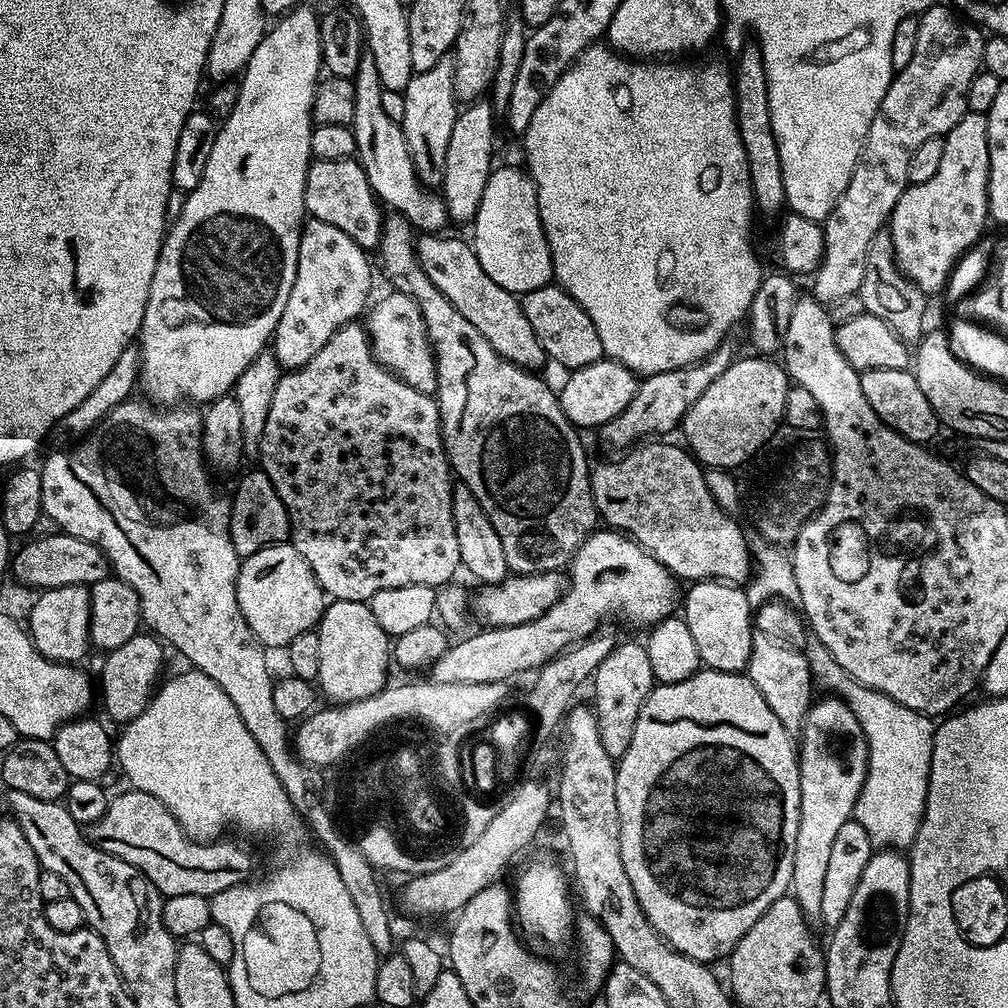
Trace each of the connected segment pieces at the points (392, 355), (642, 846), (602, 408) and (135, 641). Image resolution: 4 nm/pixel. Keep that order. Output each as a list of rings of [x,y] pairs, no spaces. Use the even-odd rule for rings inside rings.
[[[395,290],[389,293],[389,296],[382,297],[377,304],[375,301],[367,313],[369,316],[366,331],[368,343],[372,345],[372,355],[389,372],[393,372],[399,380],[406,382],[414,390],[435,393],[436,357],[433,356],[432,346],[428,342],[428,331],[418,310],[418,302]]]
[[[701,670],[682,682],[657,683],[638,710],[634,722],[634,738],[626,746],[626,754],[616,765],[616,793],[618,794],[618,822],[622,866],[626,866],[626,878],[634,886],[638,906],[656,933],[674,950],[695,960],[711,965],[712,960],[723,961],[731,957],[746,930],[766,914],[766,910],[792,887],[794,874],[794,842],[798,838],[800,817],[800,761],[794,747],[793,733],[787,732],[778,722],[774,710],[766,706],[766,698],[758,694],[758,686],[750,682],[746,674],[739,672],[714,672]]]
[[[607,358],[590,366],[571,369],[565,376],[568,377],[565,378],[564,385],[558,388],[560,405],[566,418],[577,430],[599,430],[606,422],[618,418],[618,414],[622,414],[622,410],[630,406],[638,387],[637,373],[622,366],[617,360]]]
[[[137,634],[134,638],[130,638],[130,642],[118,646],[118,650],[107,653],[103,657],[104,665],[100,668],[99,695],[100,692],[104,695],[104,708],[108,711],[109,718],[117,720],[117,725],[120,726],[129,724],[131,720],[144,713],[148,701],[152,699],[154,689],[161,679],[160,663],[164,660],[163,650],[165,651],[165,649],[155,635],[144,635]]]

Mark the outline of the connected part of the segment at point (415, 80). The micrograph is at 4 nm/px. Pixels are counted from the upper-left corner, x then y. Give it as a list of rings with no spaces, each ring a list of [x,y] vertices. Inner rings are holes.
[[[451,55],[443,56],[430,70],[417,72],[403,90],[406,114],[402,121],[406,146],[414,162],[414,170],[421,184],[436,190],[444,183],[446,150],[450,146],[450,134],[454,130],[458,101],[454,88],[454,62]]]

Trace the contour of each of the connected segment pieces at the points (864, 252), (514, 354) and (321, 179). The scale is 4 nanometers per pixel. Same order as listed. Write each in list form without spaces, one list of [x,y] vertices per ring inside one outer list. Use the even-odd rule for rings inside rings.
[[[937,2],[919,14],[918,43],[914,45],[914,58],[910,58],[910,63],[893,75],[892,84],[881,100],[880,110],[870,122],[869,132],[865,136],[860,159],[850,182],[838,198],[838,202],[834,202],[828,217],[822,221],[824,257],[811,277],[810,292],[825,306],[835,305],[847,296],[859,293],[870,246],[874,238],[885,231],[888,221],[892,219],[894,206],[898,206],[898,198],[902,198],[902,194],[908,188],[908,157],[914,150],[918,150],[922,142],[926,142],[926,138],[947,136],[949,130],[968,111],[966,94],[970,90],[970,82],[974,82],[974,78],[982,70],[986,36],[977,25],[961,18],[947,3],[944,4]]]
[[[420,238],[416,241],[416,257],[420,260],[422,270],[426,270],[426,278],[434,282],[434,286],[490,342],[494,351],[525,370],[540,370],[546,364],[544,347],[538,342],[526,314],[522,310],[517,293],[507,292],[482,266],[476,257],[471,243],[464,240],[436,240],[440,238]],[[424,239],[424,240],[423,240]]]
[[[313,159],[306,174],[304,211],[313,220],[330,222],[330,226],[338,226],[338,230],[350,234],[350,238],[354,238],[354,242],[358,242],[358,246],[366,250],[375,249],[380,243],[383,228],[382,208],[372,192],[359,159]]]

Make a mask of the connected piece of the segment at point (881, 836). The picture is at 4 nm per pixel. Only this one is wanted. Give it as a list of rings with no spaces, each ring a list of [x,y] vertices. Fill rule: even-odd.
[[[812,642],[812,645],[806,648],[806,655],[813,681],[819,687],[821,684],[828,691],[825,693],[835,694],[848,703],[868,743],[868,773],[856,798],[855,820],[866,830],[866,834],[870,834],[873,845],[891,846],[896,850],[911,849],[912,842],[920,829],[920,822],[924,818],[924,804],[928,800],[928,775],[932,765],[933,717],[923,716],[920,712],[894,702],[894,698],[886,698],[886,694],[878,690],[862,686],[854,678],[850,678],[850,674],[846,674],[846,670],[842,670],[842,666],[834,662],[830,650],[826,650],[826,646],[818,642]]]

